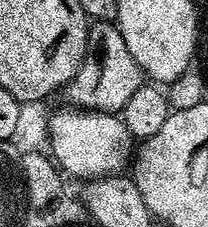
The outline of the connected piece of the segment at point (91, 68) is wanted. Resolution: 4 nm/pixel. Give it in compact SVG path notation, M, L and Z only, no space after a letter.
M94 21L89 29L89 51L75 78L65 87L68 98L66 101L79 109L117 114L127 106L131 94L135 94L142 83L141 67L135 62L135 58L131 58L131 50L127 50L123 34L112 21Z

